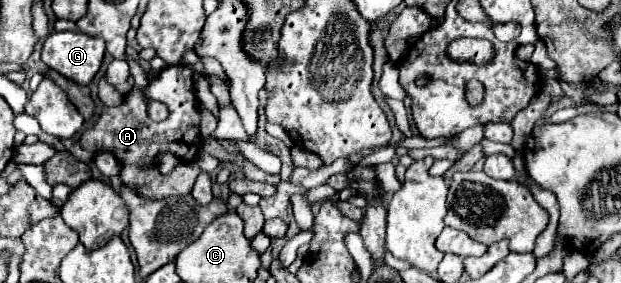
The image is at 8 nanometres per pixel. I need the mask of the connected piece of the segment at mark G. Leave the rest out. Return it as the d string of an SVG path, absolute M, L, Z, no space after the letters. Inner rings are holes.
M80 31L50 33L42 45L42 61L78 85L88 85L104 59L104 43Z

